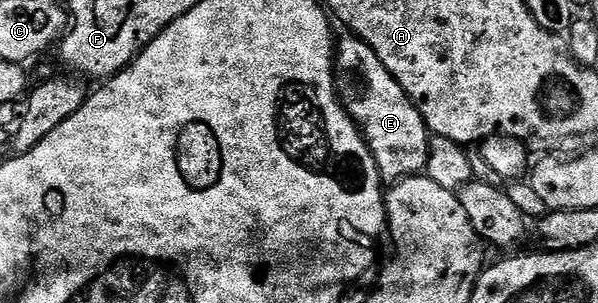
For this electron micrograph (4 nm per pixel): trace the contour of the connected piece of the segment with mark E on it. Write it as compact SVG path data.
M344 34L334 44L334 80L344 107L359 126L364 141L374 154L381 181L395 182L421 175L428 166L430 133L406 90L402 90L394 74L382 66L382 58L378 58L378 54L374 54L366 42Z

